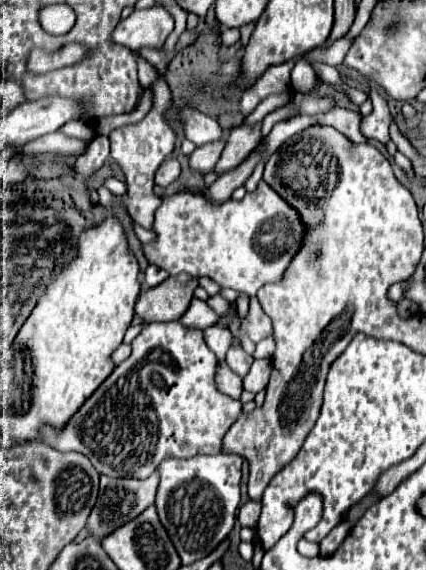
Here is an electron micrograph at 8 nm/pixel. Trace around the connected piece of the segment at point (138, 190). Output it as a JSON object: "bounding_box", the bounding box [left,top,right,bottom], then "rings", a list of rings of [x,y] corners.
{"bounding_box":[109,78,177,230],"rings":[[[163,78],[153,82],[151,88],[155,92],[155,100],[153,100],[153,108],[149,110],[149,114],[141,122],[121,126],[121,128],[117,128],[109,134],[111,158],[121,166],[121,170],[125,174],[125,180],[127,180],[127,194],[129,194],[127,208],[129,208],[129,214],[137,224],[141,224],[143,228],[149,228],[149,230],[153,230],[153,212],[161,204],[161,198],[153,194],[153,184],[155,184],[153,176],[155,176],[159,164],[173,152],[175,140],[177,140],[177,134],[175,134],[169,118],[167,118],[167,112],[173,106],[171,90],[169,90],[169,86]]]}

